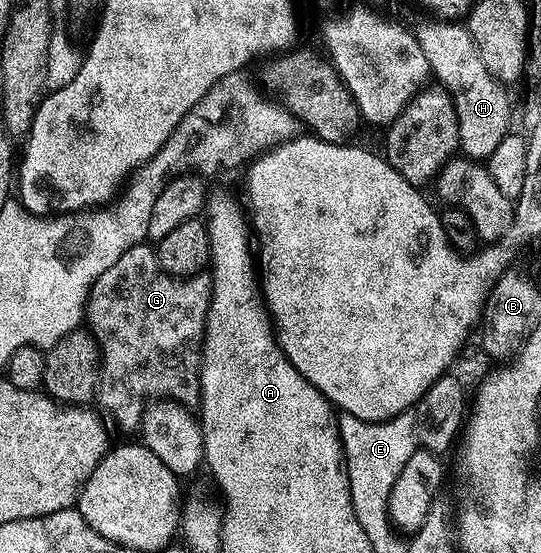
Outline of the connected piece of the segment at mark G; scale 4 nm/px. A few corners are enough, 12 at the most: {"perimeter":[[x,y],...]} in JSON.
{"perimeter":[[148,243],[85,304],[95,400],[123,431],[150,398],[201,394],[212,275],[169,276]]}

